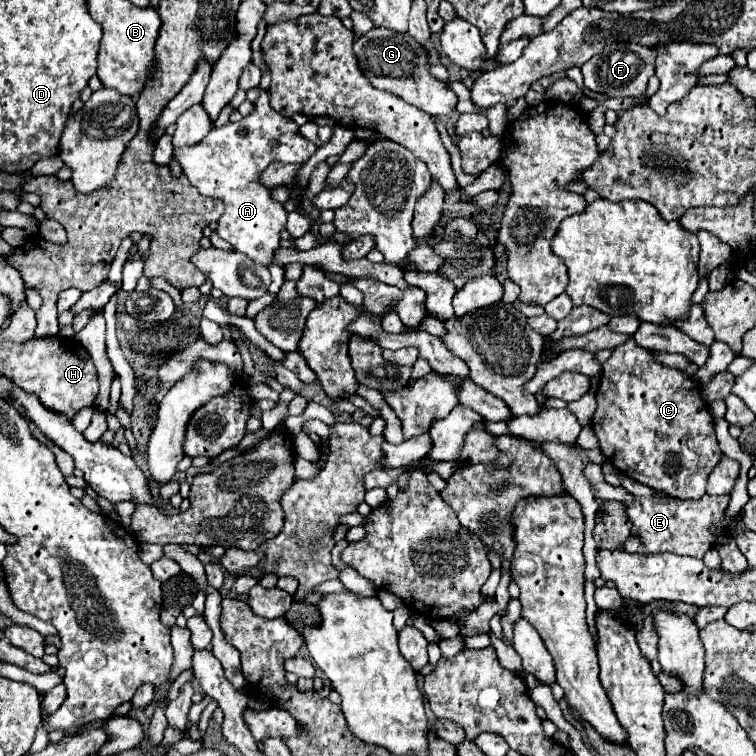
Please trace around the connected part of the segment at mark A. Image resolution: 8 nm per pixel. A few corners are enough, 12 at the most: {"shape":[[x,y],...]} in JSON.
{"shape":[[270,108],[212,128],[172,158],[224,202],[216,234],[270,266],[286,210],[258,182],[316,144]]}

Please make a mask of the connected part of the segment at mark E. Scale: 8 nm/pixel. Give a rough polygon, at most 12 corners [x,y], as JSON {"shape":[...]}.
{"shape":[[726,496],[624,502],[630,554],[702,558]]}

